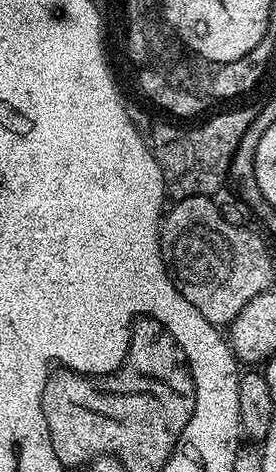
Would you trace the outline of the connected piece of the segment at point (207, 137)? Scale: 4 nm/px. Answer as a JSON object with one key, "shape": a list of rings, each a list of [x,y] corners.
{"shape":[[[229,109],[226,113],[214,112],[210,121],[194,129],[176,129],[173,125],[157,125],[153,129],[151,148],[159,163],[159,171],[165,180],[165,191],[170,198],[212,198],[228,182],[229,168],[242,152],[239,143],[247,132],[249,117],[241,109]]]}

